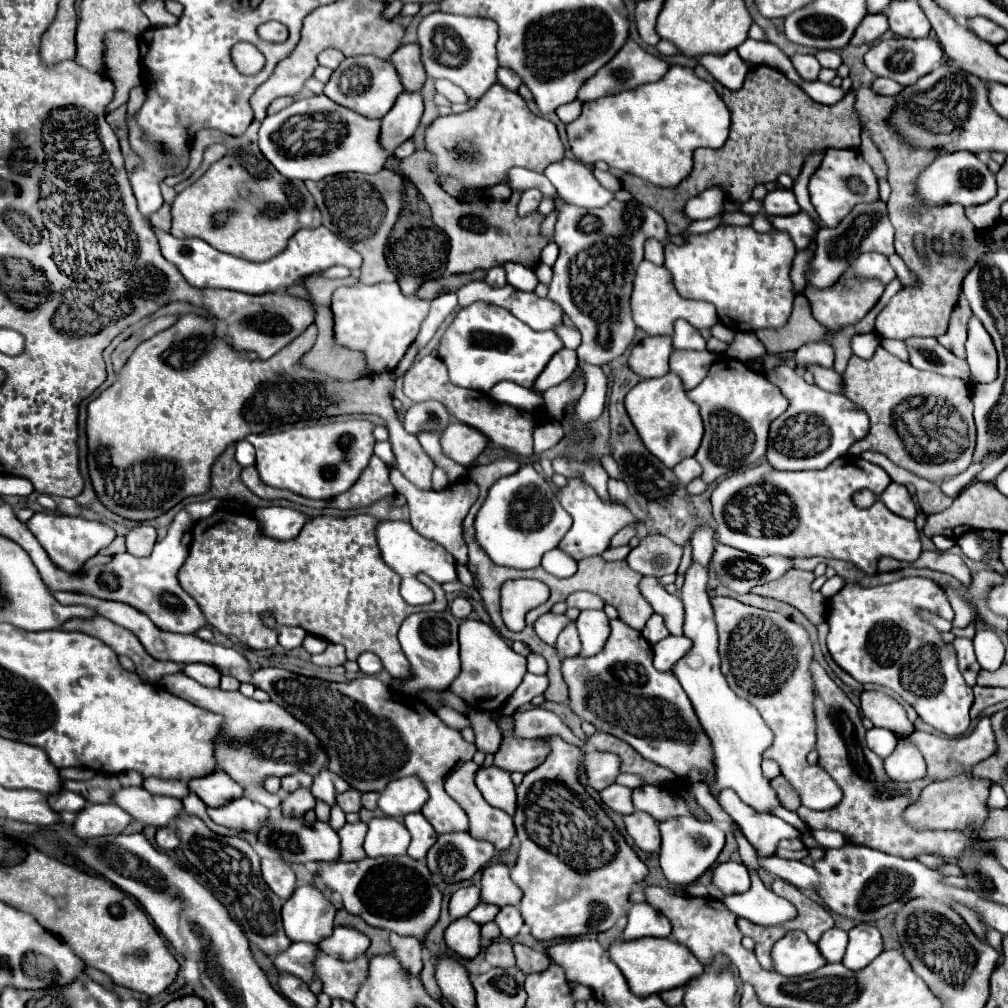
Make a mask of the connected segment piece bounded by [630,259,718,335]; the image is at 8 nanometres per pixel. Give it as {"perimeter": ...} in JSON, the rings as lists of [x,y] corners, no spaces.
{"perimeter":[[[646,259],[636,269],[636,279],[634,279],[634,287],[632,287],[630,305],[632,305],[632,319],[634,319],[636,327],[642,329],[648,335],[672,335],[672,327],[674,327],[676,319],[684,319],[692,327],[698,327],[698,329],[710,329],[718,323],[716,309],[710,303],[682,299],[672,285],[670,273],[664,267],[652,265]]]}

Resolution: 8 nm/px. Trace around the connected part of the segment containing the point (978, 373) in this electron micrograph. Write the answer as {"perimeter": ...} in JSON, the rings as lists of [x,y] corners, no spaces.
{"perimeter":[[[972,317],[968,323],[968,341],[966,341],[966,361],[972,377],[978,383],[990,383],[998,375],[996,351],[990,335],[982,327],[982,323]]]}

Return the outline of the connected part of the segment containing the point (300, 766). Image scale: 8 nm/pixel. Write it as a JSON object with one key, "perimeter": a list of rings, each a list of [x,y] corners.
{"perimeter":[[[184,673],[166,675],[162,677],[160,685],[176,697],[188,699],[198,707],[204,707],[212,713],[224,715],[226,719],[226,733],[216,741],[216,759],[220,769],[224,769],[236,783],[242,785],[248,799],[266,803],[268,793],[264,791],[264,777],[270,775],[284,777],[296,771],[304,771],[316,777],[322,769],[328,767],[328,755],[324,747],[318,743],[316,735],[312,735],[310,727],[300,723],[290,711],[276,705],[274,701],[258,703],[254,699],[244,697],[240,691],[222,691],[222,689],[208,689],[194,679],[186,677]]]}

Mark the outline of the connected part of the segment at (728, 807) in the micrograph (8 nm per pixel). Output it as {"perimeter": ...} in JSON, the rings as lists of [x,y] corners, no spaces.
{"perimeter":[[[724,789],[718,795],[718,803],[740,825],[744,837],[756,849],[758,857],[772,857],[776,853],[778,841],[782,839],[802,839],[802,833],[792,825],[770,813],[764,815],[754,811],[732,789]]]}

